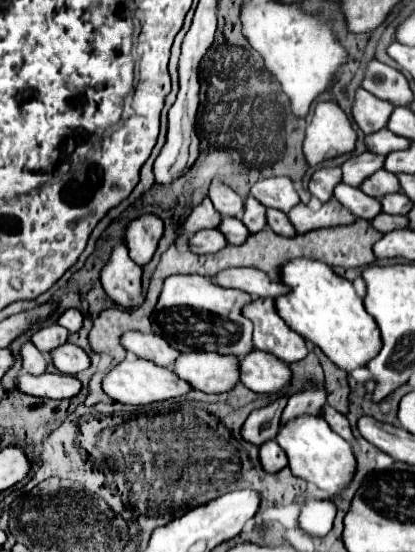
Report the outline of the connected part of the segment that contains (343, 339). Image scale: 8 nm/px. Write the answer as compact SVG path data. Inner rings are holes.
M315 259L289 261L283 267L283 283L291 287L291 293L277 297L279 315L285 319L285 323L293 331L301 333L303 339L317 345L341 371L351 373L357 367L365 367L367 361L373 359L373 355L377 355L377 351L381 351L381 335L379 335L379 327L377 327L375 319L365 311L363 301L355 295L353 283L335 275L329 265L325 265L323 261L315 261Z

